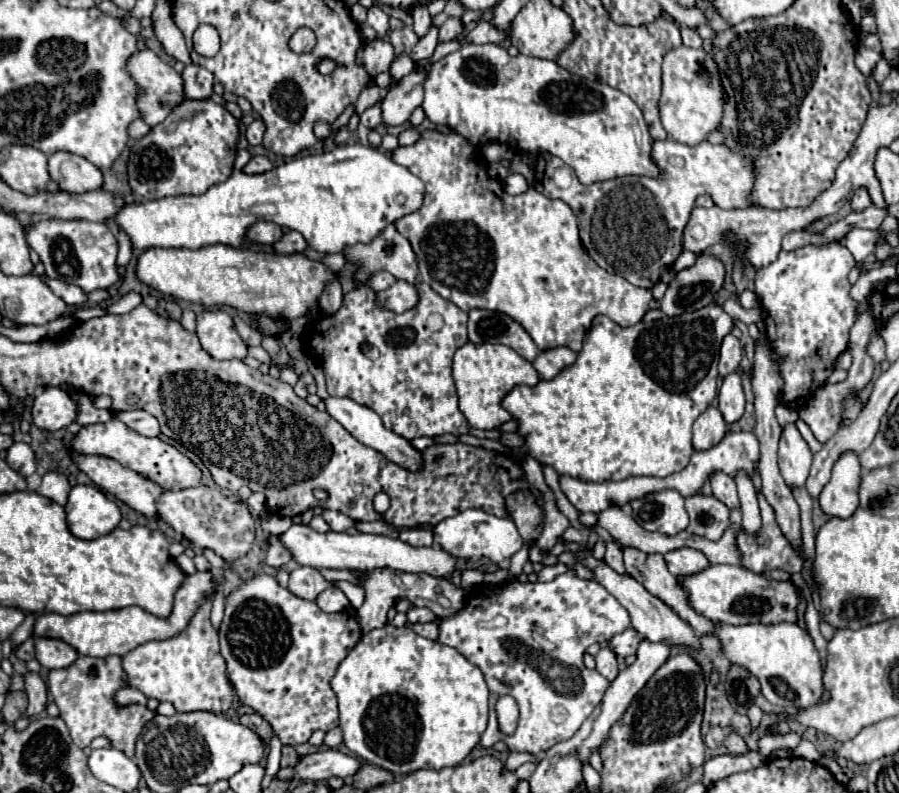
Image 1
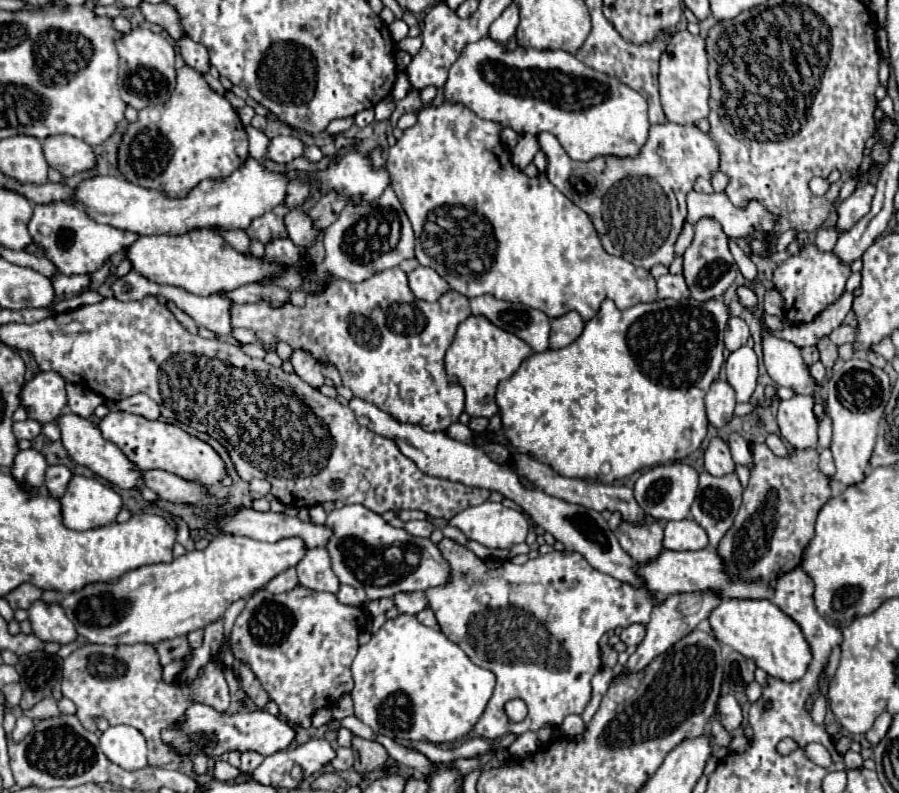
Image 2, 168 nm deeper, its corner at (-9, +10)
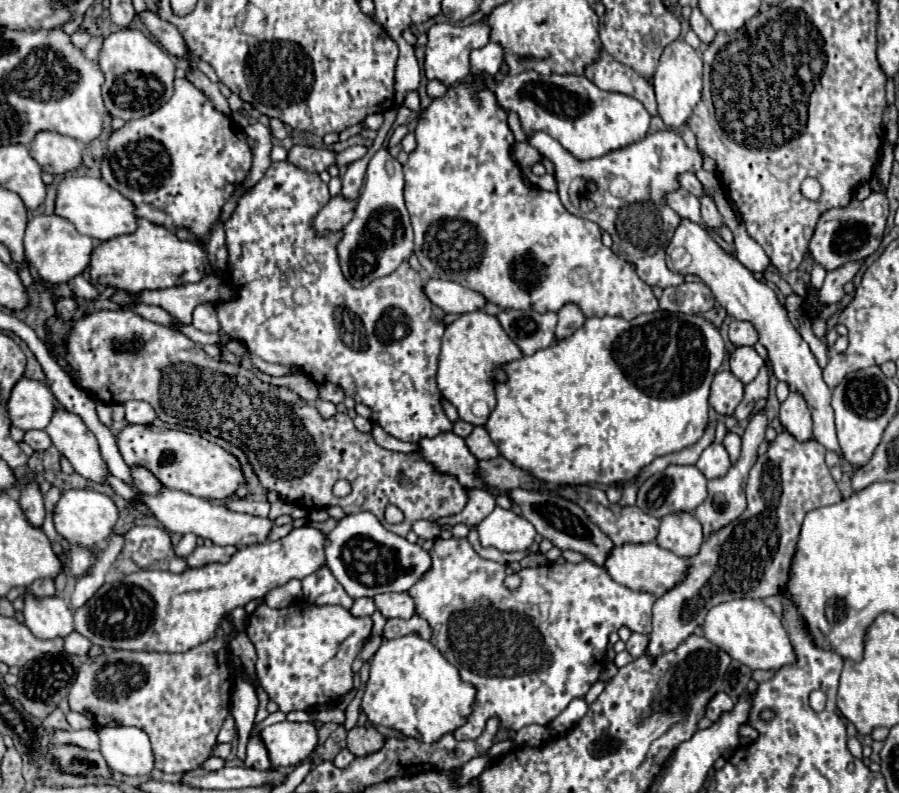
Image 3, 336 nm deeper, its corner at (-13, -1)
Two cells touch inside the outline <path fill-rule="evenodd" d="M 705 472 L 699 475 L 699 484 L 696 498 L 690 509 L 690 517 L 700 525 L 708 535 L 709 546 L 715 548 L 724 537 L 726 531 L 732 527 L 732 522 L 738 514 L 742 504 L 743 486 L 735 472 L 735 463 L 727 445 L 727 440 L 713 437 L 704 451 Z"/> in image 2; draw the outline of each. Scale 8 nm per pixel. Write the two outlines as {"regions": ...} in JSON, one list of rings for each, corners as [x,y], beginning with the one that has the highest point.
{"regions":[[[[713,437],[704,451],[704,469],[710,475],[720,477],[735,472],[735,463],[727,445],[727,440]]],[[[707,472],[700,473],[697,495],[690,509],[690,517],[704,529],[711,548],[717,547],[721,537],[724,537],[726,531],[732,527],[732,522],[738,514],[738,508],[742,504],[743,488],[736,472],[720,477]]]]}

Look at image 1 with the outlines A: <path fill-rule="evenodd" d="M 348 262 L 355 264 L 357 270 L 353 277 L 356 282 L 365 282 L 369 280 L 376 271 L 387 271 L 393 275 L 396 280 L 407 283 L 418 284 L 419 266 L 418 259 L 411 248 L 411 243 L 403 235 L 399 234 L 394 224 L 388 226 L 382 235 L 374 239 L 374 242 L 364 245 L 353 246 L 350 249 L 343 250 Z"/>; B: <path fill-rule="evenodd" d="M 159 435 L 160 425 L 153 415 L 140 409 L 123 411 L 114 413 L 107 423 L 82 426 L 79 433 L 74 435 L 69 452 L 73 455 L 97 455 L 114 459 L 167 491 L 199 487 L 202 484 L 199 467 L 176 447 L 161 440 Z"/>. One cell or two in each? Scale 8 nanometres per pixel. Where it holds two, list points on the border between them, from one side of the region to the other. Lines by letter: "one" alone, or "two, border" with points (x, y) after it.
A: one
B: two, border (114, 417), (144, 436), (158, 437)

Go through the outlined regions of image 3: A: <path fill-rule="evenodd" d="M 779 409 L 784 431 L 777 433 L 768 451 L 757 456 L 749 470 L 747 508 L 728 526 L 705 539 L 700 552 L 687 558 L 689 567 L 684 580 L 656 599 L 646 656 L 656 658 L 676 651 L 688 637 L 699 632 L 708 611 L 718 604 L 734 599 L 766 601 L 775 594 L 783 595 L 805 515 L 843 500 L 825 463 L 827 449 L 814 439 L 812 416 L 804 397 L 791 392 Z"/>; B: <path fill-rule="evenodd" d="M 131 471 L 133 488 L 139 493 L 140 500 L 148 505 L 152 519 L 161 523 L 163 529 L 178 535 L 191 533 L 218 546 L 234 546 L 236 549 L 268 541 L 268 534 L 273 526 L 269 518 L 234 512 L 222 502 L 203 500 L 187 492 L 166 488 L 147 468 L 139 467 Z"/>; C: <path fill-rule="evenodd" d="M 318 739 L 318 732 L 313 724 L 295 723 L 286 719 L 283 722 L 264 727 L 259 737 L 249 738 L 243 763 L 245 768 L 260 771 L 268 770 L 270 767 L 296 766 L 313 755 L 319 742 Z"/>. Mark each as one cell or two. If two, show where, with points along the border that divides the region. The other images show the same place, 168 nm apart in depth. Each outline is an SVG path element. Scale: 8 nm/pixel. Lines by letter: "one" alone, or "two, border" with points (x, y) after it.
A: two, border (784, 431), (786, 430), (801, 442), (813, 439)
B: two, border (165, 487), (155, 495), (139, 493)
C: two, border (258, 737), (264, 744), (272, 766)

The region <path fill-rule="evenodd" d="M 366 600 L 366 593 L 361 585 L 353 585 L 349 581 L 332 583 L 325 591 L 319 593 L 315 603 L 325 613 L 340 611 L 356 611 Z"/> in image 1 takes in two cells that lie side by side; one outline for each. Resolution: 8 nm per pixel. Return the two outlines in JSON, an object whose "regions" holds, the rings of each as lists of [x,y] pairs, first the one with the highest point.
{"regions":[[[[345,580],[337,581],[335,584],[341,591],[343,591],[343,593],[345,593],[349,602],[351,602],[353,611],[356,611],[363,605],[363,602],[366,600],[366,593],[361,585],[353,585]]],[[[332,583],[325,591],[319,593],[315,598],[315,603],[325,613],[353,611],[351,602],[335,583]]]]}

